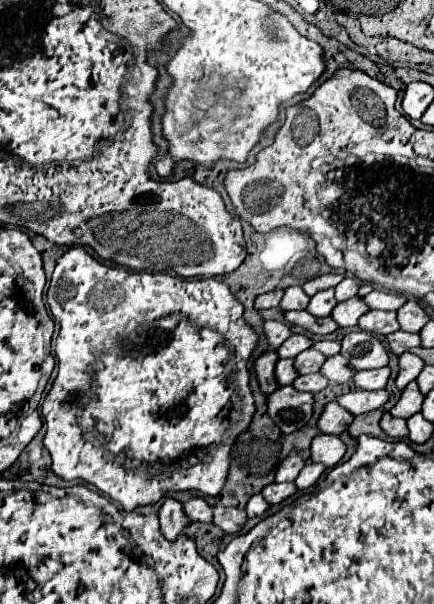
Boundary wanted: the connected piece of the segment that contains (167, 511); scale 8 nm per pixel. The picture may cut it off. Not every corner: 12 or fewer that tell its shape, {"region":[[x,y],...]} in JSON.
{"region":[[167,497],[159,515],[163,537],[175,541],[189,519],[177,499]]}

